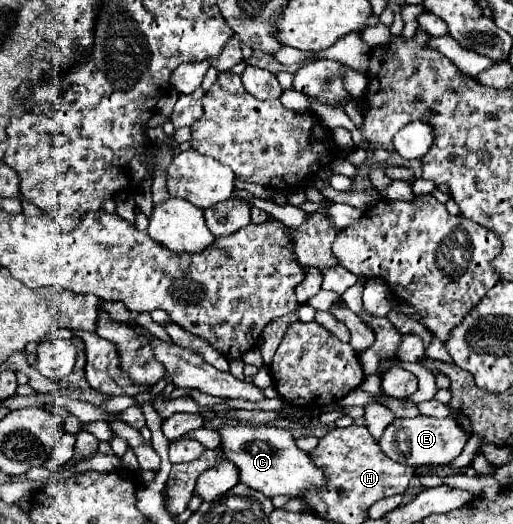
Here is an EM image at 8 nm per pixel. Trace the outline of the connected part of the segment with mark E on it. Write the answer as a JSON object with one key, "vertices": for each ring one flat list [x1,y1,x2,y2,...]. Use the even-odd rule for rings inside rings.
{"vertices":[[417,415,411,419,395,419,389,427,385,427,383,437,379,439,379,445,389,459,397,463,407,463,411,467,451,463,463,451,465,443,467,435,465,431,461,431,457,421,453,421,451,417,435,419,425,415]]}

